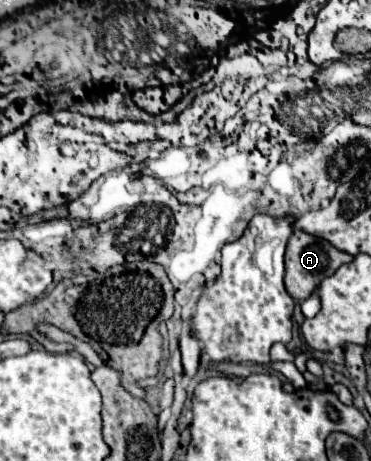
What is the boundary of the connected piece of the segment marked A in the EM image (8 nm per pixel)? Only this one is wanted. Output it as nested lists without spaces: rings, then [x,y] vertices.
[[[294,231],[292,237],[288,239],[288,247],[286,247],[286,291],[296,299],[296,301],[304,301],[306,297],[310,297],[314,293],[314,289],[320,285],[322,279],[330,277],[336,273],[336,269],[344,263],[350,263],[354,257],[350,253],[344,253],[340,249],[336,249],[330,241],[314,237],[306,231]]]

